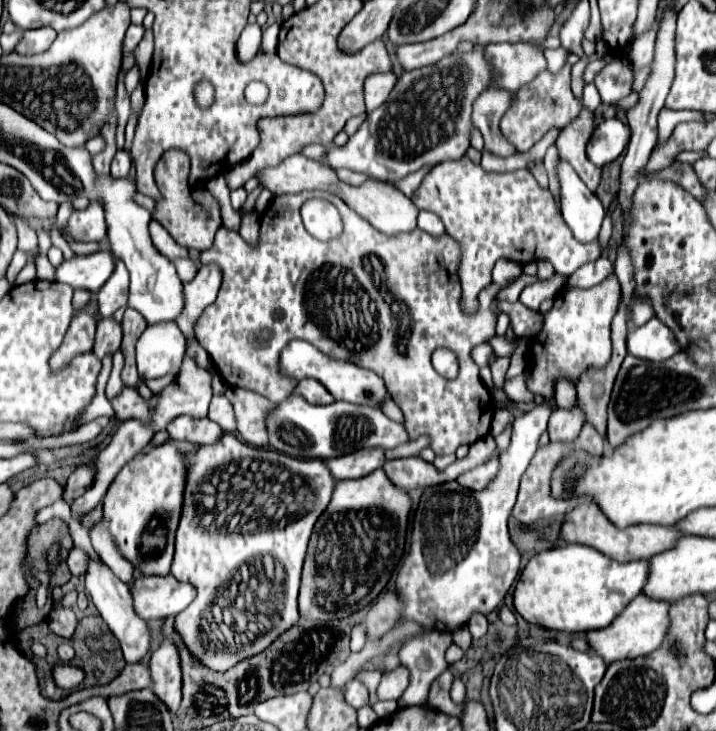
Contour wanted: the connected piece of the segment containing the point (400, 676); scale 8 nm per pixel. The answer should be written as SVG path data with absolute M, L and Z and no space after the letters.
M398 667L396 671L382 675L376 693L378 693L380 701L384 701L384 699L396 701L404 693L406 687L408 687L408 671L404 667Z

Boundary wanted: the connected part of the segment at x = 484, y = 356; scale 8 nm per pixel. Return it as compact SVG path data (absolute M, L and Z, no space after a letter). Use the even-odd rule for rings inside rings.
M478 345L478 349L474 349L471 353L471 357L478 367L488 367L492 355L494 355L494 349L490 345Z

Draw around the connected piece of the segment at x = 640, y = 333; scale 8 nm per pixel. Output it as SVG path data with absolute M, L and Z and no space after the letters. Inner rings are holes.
M652 317L646 325L628 333L628 353L634 357L648 361L666 361L678 351L682 351L680 343L658 317Z

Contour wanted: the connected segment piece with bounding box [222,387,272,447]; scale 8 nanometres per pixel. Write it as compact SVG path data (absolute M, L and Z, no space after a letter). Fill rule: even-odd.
M228 387L228 391L222 393L224 397L228 397L228 401L234 407L234 415L236 415L236 429L242 435L242 439L250 445L268 445L268 435L266 435L266 413L272 409L272 403L258 395L252 393L248 389L232 389Z

